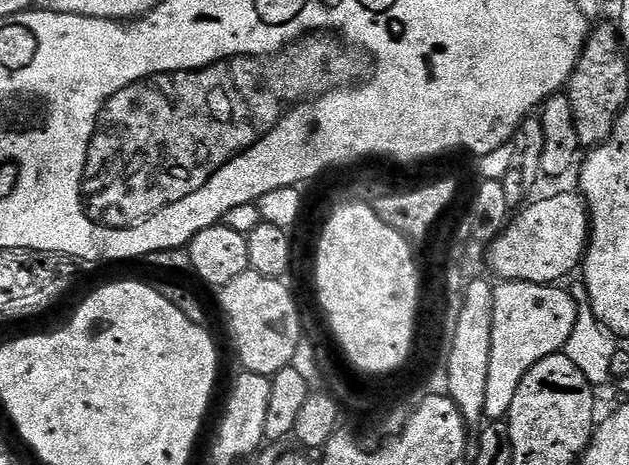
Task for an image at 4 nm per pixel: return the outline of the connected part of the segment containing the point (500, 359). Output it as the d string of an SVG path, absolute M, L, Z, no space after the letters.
M501 281L494 286L491 369L487 369L486 420L504 420L526 373L539 361L564 352L567 337L571 337L571 329L575 329L577 300L563 288L564 286L552 283L512 281Z

